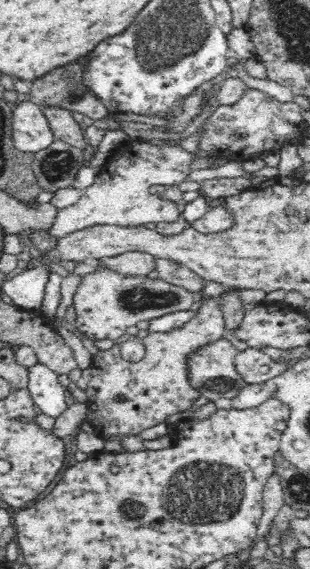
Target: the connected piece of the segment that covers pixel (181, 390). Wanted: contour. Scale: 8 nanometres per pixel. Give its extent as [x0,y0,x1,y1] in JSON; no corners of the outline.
[84,297,225,455]

